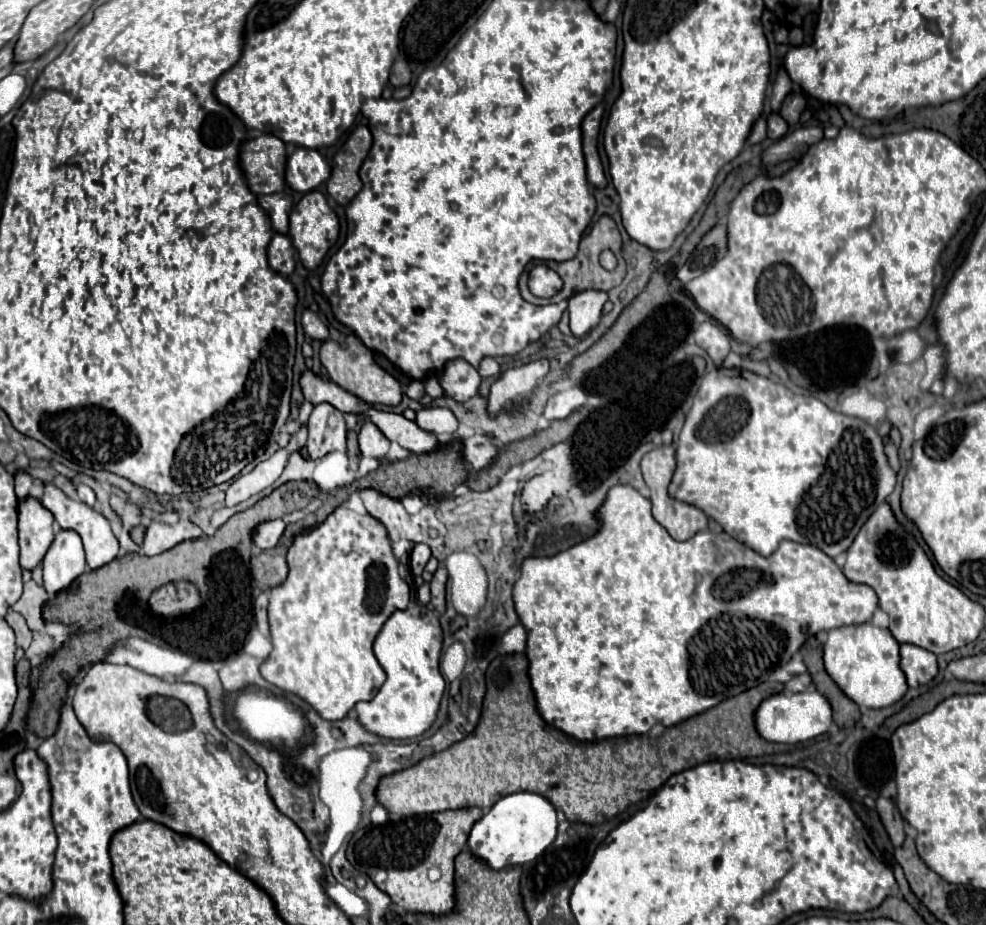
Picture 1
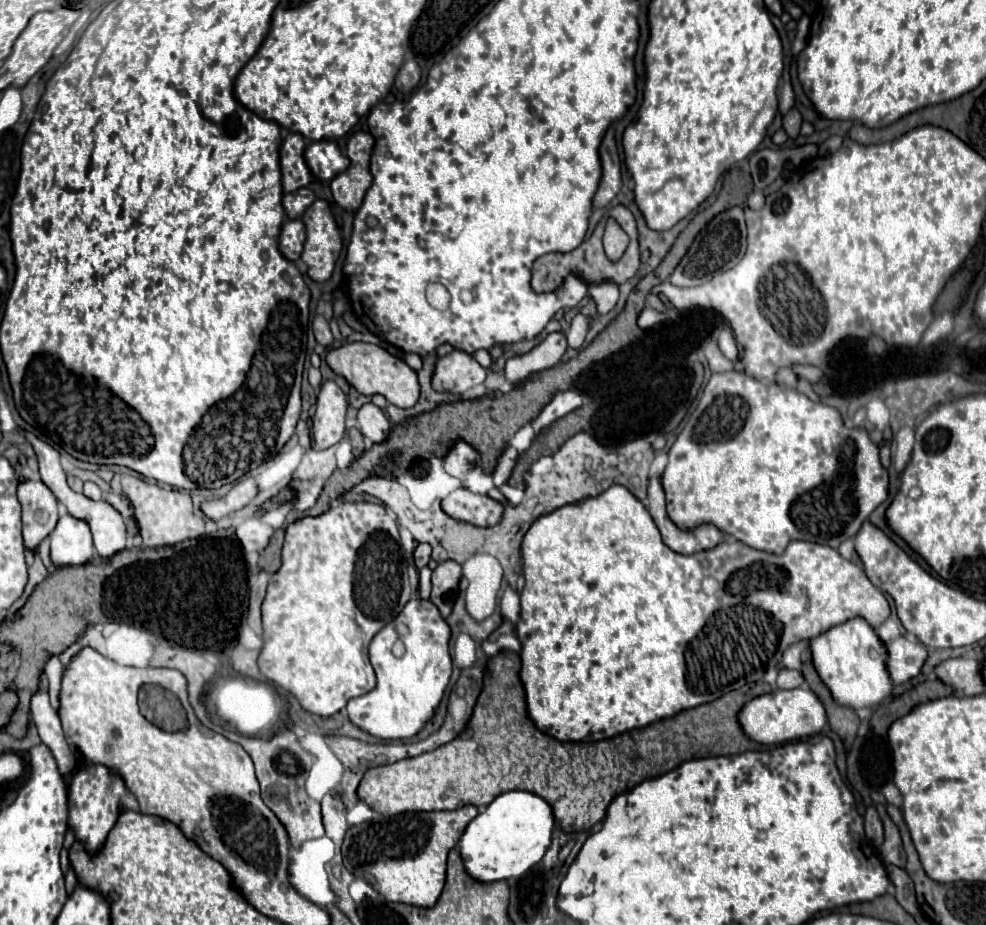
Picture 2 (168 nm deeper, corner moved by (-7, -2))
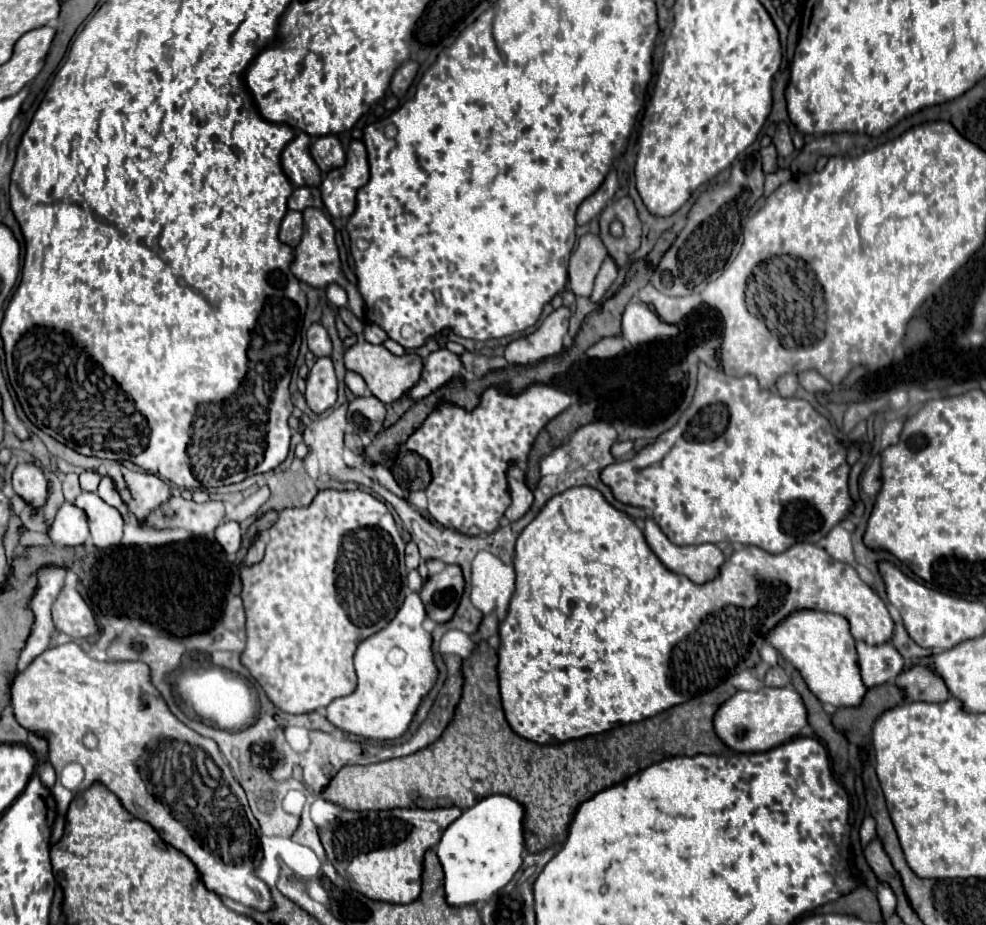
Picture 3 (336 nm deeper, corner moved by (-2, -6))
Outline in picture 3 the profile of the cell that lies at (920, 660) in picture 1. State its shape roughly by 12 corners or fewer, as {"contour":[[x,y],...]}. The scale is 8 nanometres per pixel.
{"contour":[[891,640],[857,642],[861,676],[869,688],[899,676],[905,658]]}

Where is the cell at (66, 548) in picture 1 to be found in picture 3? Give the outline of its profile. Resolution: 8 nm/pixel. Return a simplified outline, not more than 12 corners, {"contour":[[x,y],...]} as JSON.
{"contour":[[65,502],[49,528],[55,546],[89,540],[85,512]]}

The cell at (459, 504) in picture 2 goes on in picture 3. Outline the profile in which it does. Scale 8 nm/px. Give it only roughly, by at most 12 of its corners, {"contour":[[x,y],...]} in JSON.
{"contour":[[545,384],[443,404],[407,440],[431,466],[427,514],[477,536],[571,396]]}

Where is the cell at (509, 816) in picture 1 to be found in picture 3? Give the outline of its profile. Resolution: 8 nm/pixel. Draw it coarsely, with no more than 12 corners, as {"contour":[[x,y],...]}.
{"contour":[[493,794],[441,836],[451,906],[481,904],[521,868],[525,810]]}

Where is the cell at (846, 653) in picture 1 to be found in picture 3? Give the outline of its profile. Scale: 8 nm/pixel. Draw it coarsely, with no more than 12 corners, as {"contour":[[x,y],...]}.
{"contour":[[793,612],[767,642],[829,715],[859,706],[855,638],[843,616]]}

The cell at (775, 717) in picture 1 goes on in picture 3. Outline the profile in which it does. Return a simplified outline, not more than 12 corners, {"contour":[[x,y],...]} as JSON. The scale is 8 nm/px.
{"contour":[[793,688],[737,692],[715,714],[735,752],[767,752],[807,726]]}

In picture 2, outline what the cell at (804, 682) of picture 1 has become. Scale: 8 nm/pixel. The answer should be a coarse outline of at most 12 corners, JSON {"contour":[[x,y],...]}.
{"contour":[[782,668],[778,688],[790,690],[804,684],[802,672]]}

